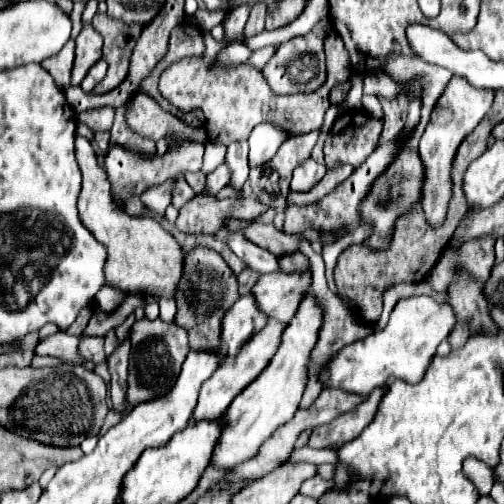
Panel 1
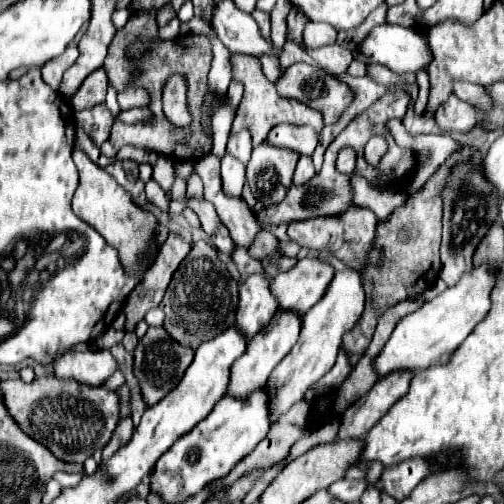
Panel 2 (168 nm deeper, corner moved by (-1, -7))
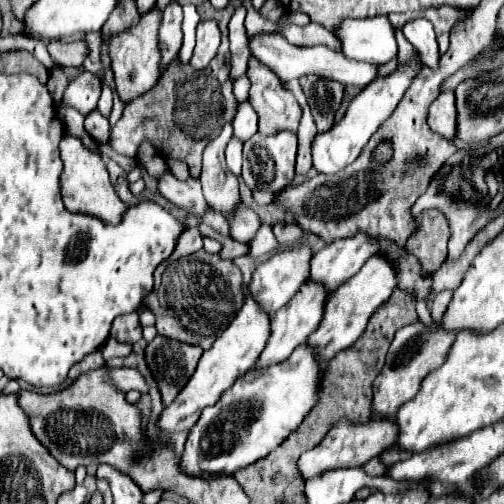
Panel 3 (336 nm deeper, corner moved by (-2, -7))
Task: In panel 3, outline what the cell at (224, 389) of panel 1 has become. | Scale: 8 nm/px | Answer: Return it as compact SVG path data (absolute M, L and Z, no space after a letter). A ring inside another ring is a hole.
M306 282L298 292L296 296L284 306L280 308L274 316L272 316L272 336L268 338L268 344L264 348L264 352L260 354L258 362L256 362L256 368L262 368L262 366L268 366L268 364L278 364L282 360L288 358L288 354L292 354L294 348L298 348L300 344L304 344L308 340L308 336L318 328L320 320L322 320L322 314L324 314L324 304L328 300L328 288L324 288L324 284L320 282Z

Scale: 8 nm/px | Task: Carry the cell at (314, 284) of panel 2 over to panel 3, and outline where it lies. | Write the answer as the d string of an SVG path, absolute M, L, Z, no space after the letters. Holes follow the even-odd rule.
M358 232L352 238L340 238L314 254L310 280L320 280L328 290L334 290L352 278L376 252L378 242L366 232Z

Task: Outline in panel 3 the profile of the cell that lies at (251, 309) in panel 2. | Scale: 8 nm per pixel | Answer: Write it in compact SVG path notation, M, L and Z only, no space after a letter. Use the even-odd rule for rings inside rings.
M298 244L290 250L282 250L278 254L274 254L272 258L268 258L266 262L262 262L256 272L254 278L248 286L248 292L256 298L256 302L270 314L274 316L284 304L288 304L288 300L300 290L300 286L304 282L310 280L310 260L312 260L312 248L310 244Z

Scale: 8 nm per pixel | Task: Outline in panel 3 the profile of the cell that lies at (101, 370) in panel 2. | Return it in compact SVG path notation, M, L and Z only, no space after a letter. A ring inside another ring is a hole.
M108 368L108 372L110 372L112 384L116 388L120 388L122 392L136 390L140 394L148 394L148 384L138 370L134 370L134 368Z

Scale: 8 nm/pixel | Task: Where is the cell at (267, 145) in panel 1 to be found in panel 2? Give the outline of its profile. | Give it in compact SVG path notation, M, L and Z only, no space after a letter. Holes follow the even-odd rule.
M279 124L271 128L265 142L277 148L287 148L287 150L295 150L297 154L311 156L317 146L317 134L309 126Z

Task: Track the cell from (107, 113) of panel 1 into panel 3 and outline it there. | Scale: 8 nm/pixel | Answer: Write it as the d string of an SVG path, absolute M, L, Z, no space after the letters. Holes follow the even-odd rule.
M92 110L92 112L86 116L86 132L88 132L90 138L96 140L98 144L108 142L108 136L110 136L108 118L104 118L98 110Z

